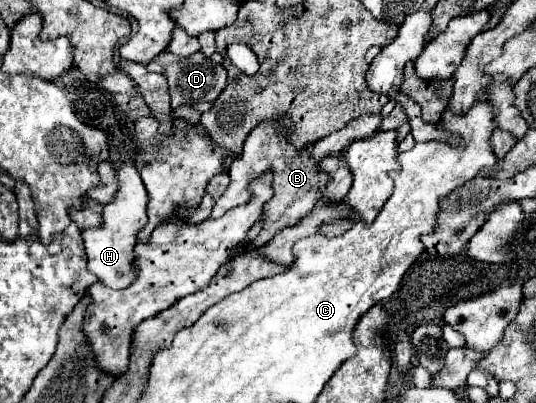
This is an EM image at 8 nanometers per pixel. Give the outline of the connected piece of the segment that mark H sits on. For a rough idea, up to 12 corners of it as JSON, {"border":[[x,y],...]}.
{"border":[[133,162],[102,225],[84,229],[88,269],[108,287],[134,281],[136,233],[146,225],[144,185]]}

